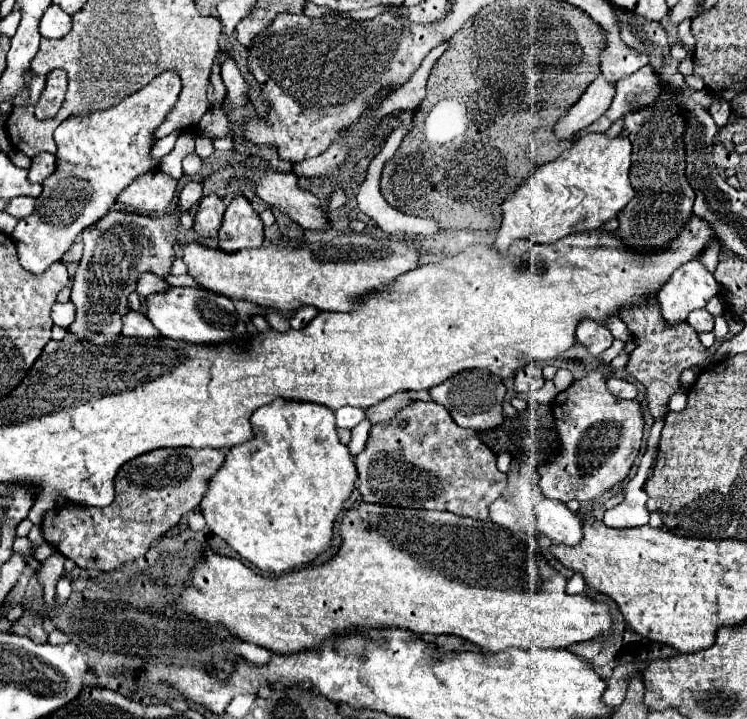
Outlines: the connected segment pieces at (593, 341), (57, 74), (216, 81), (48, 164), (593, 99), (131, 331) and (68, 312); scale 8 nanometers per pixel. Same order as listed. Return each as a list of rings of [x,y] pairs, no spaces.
[[[580,321],[578,329],[576,329],[576,339],[588,349],[590,355],[598,357],[602,351],[606,351],[614,337],[608,331],[608,327],[604,325],[596,325],[594,321]]]
[[[61,69],[53,70],[47,77],[46,84],[40,99],[36,103],[36,111],[34,115],[38,119],[50,119],[58,113],[62,101],[64,101],[64,93],[68,86],[68,79],[66,73]]]
[[[212,65],[212,73],[210,73],[210,85],[208,85],[208,99],[212,107],[218,107],[220,101],[224,97],[224,85],[222,85],[222,77],[220,77],[220,69],[216,65]]]
[[[40,153],[32,159],[32,167],[28,171],[30,183],[44,183],[56,171],[56,157],[50,153]]]
[[[604,75],[596,77],[592,85],[586,89],[586,93],[580,97],[580,101],[568,111],[568,115],[558,121],[556,135],[560,139],[578,135],[580,129],[588,127],[592,121],[596,121],[600,115],[606,113],[606,109],[614,99],[614,93],[616,93],[614,83],[606,81]]]
[[[130,311],[124,317],[124,327],[122,327],[122,335],[124,337],[136,337],[136,339],[152,339],[152,337],[160,337],[160,333],[154,329],[154,325],[136,311]]]
[[[68,301],[68,303],[56,303],[54,307],[52,307],[52,323],[54,325],[58,325],[58,327],[68,327],[70,325],[70,319],[74,317],[74,305],[72,305],[72,301]]]

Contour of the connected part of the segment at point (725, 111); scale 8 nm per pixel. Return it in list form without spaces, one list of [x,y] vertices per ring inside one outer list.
[[[717,98],[711,104],[709,113],[712,115],[717,127],[722,128],[727,125],[731,116],[730,104],[724,99]]]

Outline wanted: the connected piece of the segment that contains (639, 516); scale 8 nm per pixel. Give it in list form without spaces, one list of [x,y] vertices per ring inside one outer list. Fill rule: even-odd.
[[[657,447],[645,452],[634,479],[630,479],[630,483],[624,487],[626,491],[624,501],[604,513],[604,519],[602,519],[604,525],[616,527],[616,529],[648,525],[648,519],[650,519],[650,513],[646,509],[648,497],[644,493],[643,486],[653,465],[656,451]]]

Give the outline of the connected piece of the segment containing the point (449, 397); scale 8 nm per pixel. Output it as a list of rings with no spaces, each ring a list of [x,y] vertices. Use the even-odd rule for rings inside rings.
[[[470,369],[470,371],[458,373],[456,377],[450,377],[448,381],[440,383],[436,389],[430,389],[430,395],[436,403],[444,405],[450,411],[452,419],[460,427],[468,427],[474,431],[488,431],[488,429],[498,427],[504,421],[502,401],[506,395],[506,387],[498,377],[494,377],[488,371]]]

